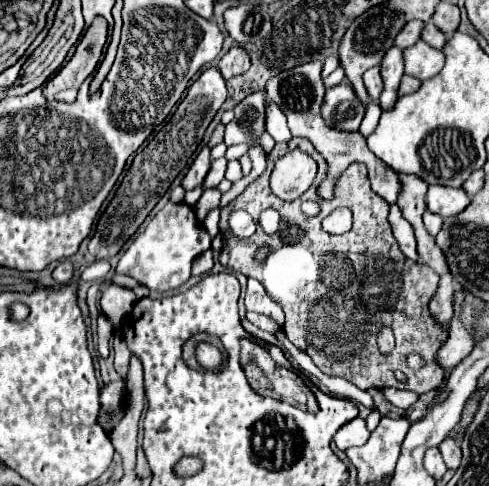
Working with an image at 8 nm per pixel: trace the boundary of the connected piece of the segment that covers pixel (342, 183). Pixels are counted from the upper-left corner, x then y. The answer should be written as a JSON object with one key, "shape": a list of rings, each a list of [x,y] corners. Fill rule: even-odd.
{"shape":[[[308,139],[276,143],[276,147],[268,153],[266,171],[220,213],[220,233],[224,247],[218,261],[224,267],[240,271],[246,277],[254,277],[264,285],[268,297],[276,301],[286,315],[286,337],[300,351],[308,353],[322,373],[330,377],[342,377],[364,391],[370,387],[396,387],[414,393],[438,389],[438,385],[444,381],[444,369],[436,363],[436,353],[446,343],[450,331],[450,327],[440,323],[428,309],[438,289],[438,275],[428,265],[410,261],[404,253],[400,255],[400,247],[392,237],[392,229],[386,219],[388,203],[372,191],[366,165],[352,163],[336,179],[334,197],[322,201],[318,199],[316,191],[326,179],[326,173],[328,165],[324,157],[310,145]],[[286,149],[302,149],[318,163],[318,175],[312,187],[304,193],[304,197],[292,203],[272,197],[268,187],[272,167],[282,155],[286,155]],[[306,199],[312,199],[322,207],[318,217],[306,217],[300,211],[300,203]],[[270,207],[280,213],[280,229],[272,237],[266,235],[258,225],[260,213]],[[338,207],[348,207],[354,213],[354,225],[344,235],[330,235],[322,229],[320,223]],[[234,209],[246,209],[252,215],[256,223],[256,233],[252,237],[240,239],[230,233],[228,215]],[[260,245],[270,247],[270,255],[262,265],[254,261],[254,251]],[[384,325],[390,327],[396,335],[396,347],[388,355],[380,353],[376,345],[376,335]],[[412,351],[418,351],[424,357],[424,367],[420,371],[406,367],[406,355]],[[402,363],[406,383],[398,383],[394,377],[394,371],[402,369]]]}

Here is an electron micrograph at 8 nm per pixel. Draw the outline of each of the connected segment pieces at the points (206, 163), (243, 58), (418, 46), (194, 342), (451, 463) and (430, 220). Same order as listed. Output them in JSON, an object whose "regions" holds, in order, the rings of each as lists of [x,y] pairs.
{"regions":[[[[202,147],[202,151],[196,155],[194,163],[190,165],[186,177],[182,179],[182,187],[188,191],[188,189],[194,189],[198,185],[202,185],[208,169],[210,169],[210,147]]],[[[232,47],[218,63],[218,69],[220,69],[224,79],[242,75],[242,73],[248,71],[248,67],[250,67],[250,59],[248,59],[248,53],[242,47]]],[[[420,39],[412,47],[404,49],[404,63],[408,75],[424,81],[434,77],[444,67],[444,55],[440,49],[434,49]]],[[[206,333],[194,335],[192,339],[188,339],[188,341],[184,343],[184,353],[182,353],[182,357],[184,357],[184,362],[186,363],[186,365],[188,365],[188,367],[190,367],[190,369],[202,369],[195,358],[196,347],[198,347],[200,343],[210,343],[210,345],[214,345],[214,347],[218,347],[218,349],[223,350],[222,345],[220,345],[220,341],[218,341],[218,337],[214,337],[214,335],[206,335]]],[[[446,437],[442,443],[440,443],[440,453],[444,457],[444,463],[448,469],[456,469],[460,465],[460,447],[450,439]]],[[[426,211],[426,213],[424,213],[424,225],[426,225],[426,229],[428,229],[428,233],[430,233],[430,235],[436,235],[436,233],[440,231],[442,217],[440,217],[440,215],[436,215],[436,213]]]]}

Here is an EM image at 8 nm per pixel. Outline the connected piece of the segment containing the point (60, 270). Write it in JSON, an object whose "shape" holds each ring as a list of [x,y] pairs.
{"shape":[[[64,259],[64,261],[60,261],[58,265],[56,265],[56,269],[54,269],[54,273],[52,273],[52,277],[54,277],[54,281],[56,283],[68,283],[70,279],[72,279],[72,263],[68,261],[68,259]]]}

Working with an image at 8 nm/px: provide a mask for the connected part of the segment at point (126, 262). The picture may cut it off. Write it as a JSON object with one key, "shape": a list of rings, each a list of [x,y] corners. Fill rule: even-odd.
{"shape":[[[168,201],[162,211],[158,211],[148,223],[146,231],[138,235],[126,253],[120,257],[116,265],[116,273],[124,273],[134,277],[140,285],[146,285],[152,291],[168,291],[176,289],[190,279],[190,267],[194,257],[210,249],[210,235],[206,227],[198,221],[194,207],[186,203]]]}

